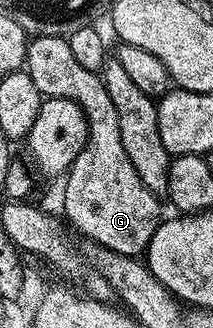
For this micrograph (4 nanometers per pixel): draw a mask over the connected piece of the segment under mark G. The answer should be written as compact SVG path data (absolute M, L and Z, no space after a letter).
M48 35L34 36L27 41L24 69L28 76L32 76L32 84L36 84L38 91L46 98L67 98L80 104L88 124L84 148L80 156L76 156L64 178L66 187L62 190L62 206L66 209L65 221L79 235L82 233L84 237L91 238L95 247L131 256L141 255L152 240L159 222L163 221L164 213L162 214L162 206L158 203L159 195L150 190L144 180L140 180L140 172L132 168L132 160L128 160L128 152L124 152L124 143L120 140L120 119L108 97L108 88L104 88L101 73L83 68L72 53L67 39Z

